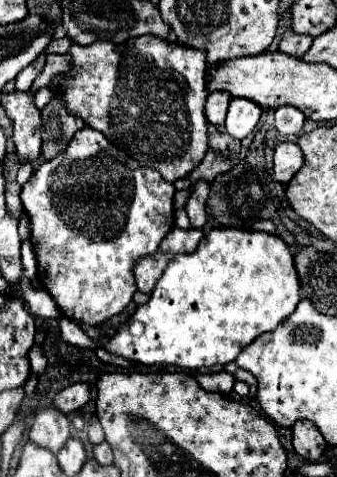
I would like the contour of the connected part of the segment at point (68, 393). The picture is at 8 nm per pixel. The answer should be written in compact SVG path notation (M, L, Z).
M78 382L78 384L72 384L64 390L60 390L54 398L54 406L64 412L64 414L70 414L78 408L82 408L90 398L90 386L86 382Z

